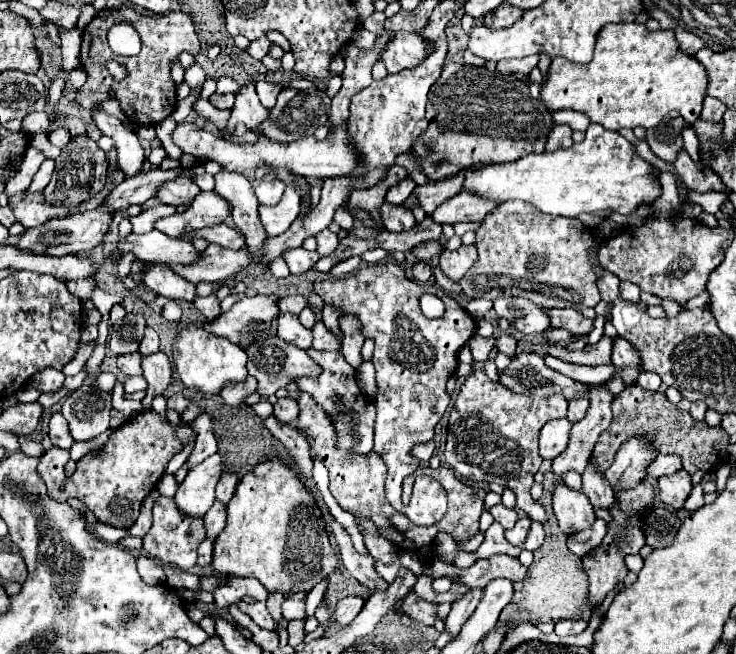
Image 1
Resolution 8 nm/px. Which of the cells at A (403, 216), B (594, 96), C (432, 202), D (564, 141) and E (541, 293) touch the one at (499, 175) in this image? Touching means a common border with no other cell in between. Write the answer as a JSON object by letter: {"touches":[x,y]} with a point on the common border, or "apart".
{"A":"apart","B":{"touches":[604,126]},"C":{"touches":[463,179]},"D":{"touches":[559,149]},"E":{"touches":[538,208]}}

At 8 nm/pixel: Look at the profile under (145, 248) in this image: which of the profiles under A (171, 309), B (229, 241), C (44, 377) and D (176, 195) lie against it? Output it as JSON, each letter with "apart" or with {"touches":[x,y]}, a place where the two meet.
{"A":"apart","B":{"touches":[185,239]},"C":"apart","D":"apart"}

